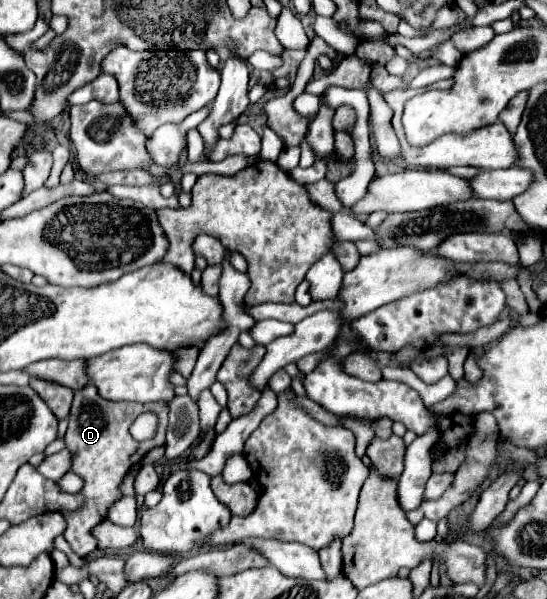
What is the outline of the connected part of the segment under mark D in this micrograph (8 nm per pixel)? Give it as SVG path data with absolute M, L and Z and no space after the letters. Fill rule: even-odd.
M87 384L85 388L75 392L75 400L69 414L69 428L65 434L65 444L67 444L67 450L75 454L71 470L85 480L85 486L81 492L87 496L87 508L83 508L83 512L77 512L75 516L67 516L65 540L69 542L71 550L77 556L85 558L93 550L97 550L97 538L91 534L91 530L107 518L109 508L119 500L119 496L123 496L121 484L125 474L131 470L131 466L139 464L149 450L165 446L167 414L169 414L167 402L149 402L149 404L111 402L101 398L93 384ZM143 412L155 412L159 416L159 430L153 440L135 442L129 434L129 426Z

